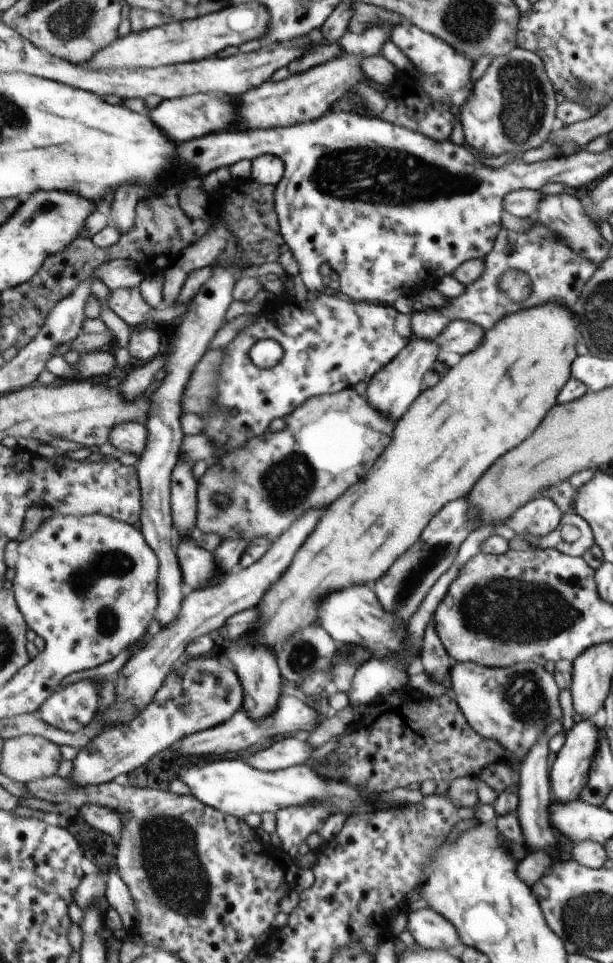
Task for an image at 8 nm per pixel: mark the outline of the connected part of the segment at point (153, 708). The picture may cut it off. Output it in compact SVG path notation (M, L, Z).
M193 658L193 662L189 662L187 666L176 666L176 671L169 672L166 678L165 692L159 690L153 704L147 706L147 710L143 710L135 720L131 720L129 726L117 726L117 728L109 728L107 732L103 732L101 736L97 736L89 748L83 748L73 764L75 774L71 774L68 778L75 778L75 786L99 786L105 782L115 780L117 776L123 774L131 774L133 770L137 770L139 766L147 764L155 754L159 754L161 750L173 746L177 740L181 740L187 734L195 734L199 730L207 730L213 726L219 726L227 720L231 720L241 708L243 708L243 686L239 682L239 676L225 668L217 658Z

